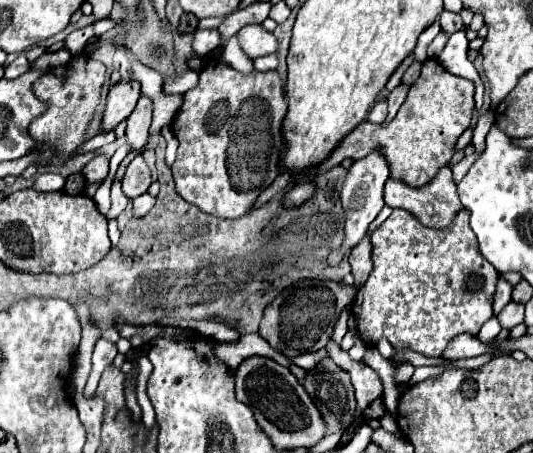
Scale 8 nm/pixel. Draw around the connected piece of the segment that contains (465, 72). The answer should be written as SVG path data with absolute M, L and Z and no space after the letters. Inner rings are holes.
M465 31L453 33L447 41L447 45L443 47L443 51L439 55L439 61L445 65L450 73L475 81L475 107L480 110L484 98L484 85L481 83L481 77L479 77L475 65L467 59L467 45L469 45L469 41L465 37Z

